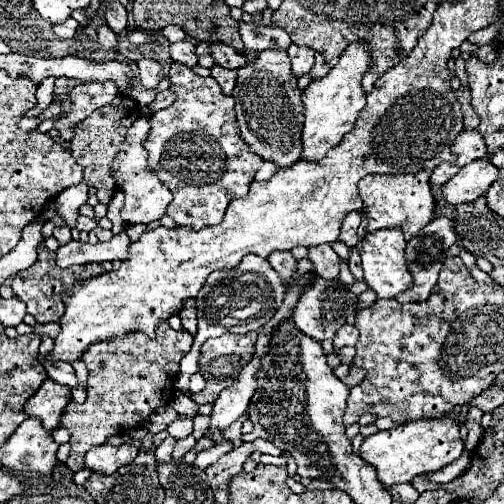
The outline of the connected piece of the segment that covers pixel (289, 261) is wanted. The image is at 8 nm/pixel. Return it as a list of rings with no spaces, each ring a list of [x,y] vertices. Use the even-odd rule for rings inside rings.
[[[274,252],[272,258],[268,258],[268,262],[280,274],[282,280],[288,280],[296,272],[296,264],[298,264],[292,252]]]

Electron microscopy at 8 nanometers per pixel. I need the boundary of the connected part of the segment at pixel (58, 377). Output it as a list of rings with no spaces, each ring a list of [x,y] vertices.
[[[42,362],[42,364],[46,366],[48,378],[56,380],[58,384],[68,384],[70,388],[78,388],[80,386],[72,364],[68,364],[68,362]]]

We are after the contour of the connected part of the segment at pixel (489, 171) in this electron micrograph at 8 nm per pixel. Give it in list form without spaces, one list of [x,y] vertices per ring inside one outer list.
[[[474,160],[444,184],[442,194],[446,202],[452,206],[472,202],[484,196],[496,178],[498,178],[498,168],[492,166],[490,160]]]

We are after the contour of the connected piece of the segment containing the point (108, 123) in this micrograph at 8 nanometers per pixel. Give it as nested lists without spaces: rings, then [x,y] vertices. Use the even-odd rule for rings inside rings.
[[[130,96],[120,98],[126,104],[108,104],[100,110],[96,110],[94,114],[90,114],[82,126],[76,128],[76,136],[70,140],[70,150],[72,156],[76,158],[76,162],[84,168],[84,182],[88,186],[96,188],[96,196],[100,200],[100,204],[106,204],[112,200],[114,192],[116,192],[116,182],[112,178],[110,172],[110,162],[114,160],[116,152],[120,150],[120,142],[126,136],[126,130],[134,124],[134,120],[140,116],[140,106],[138,102],[130,100]]]

